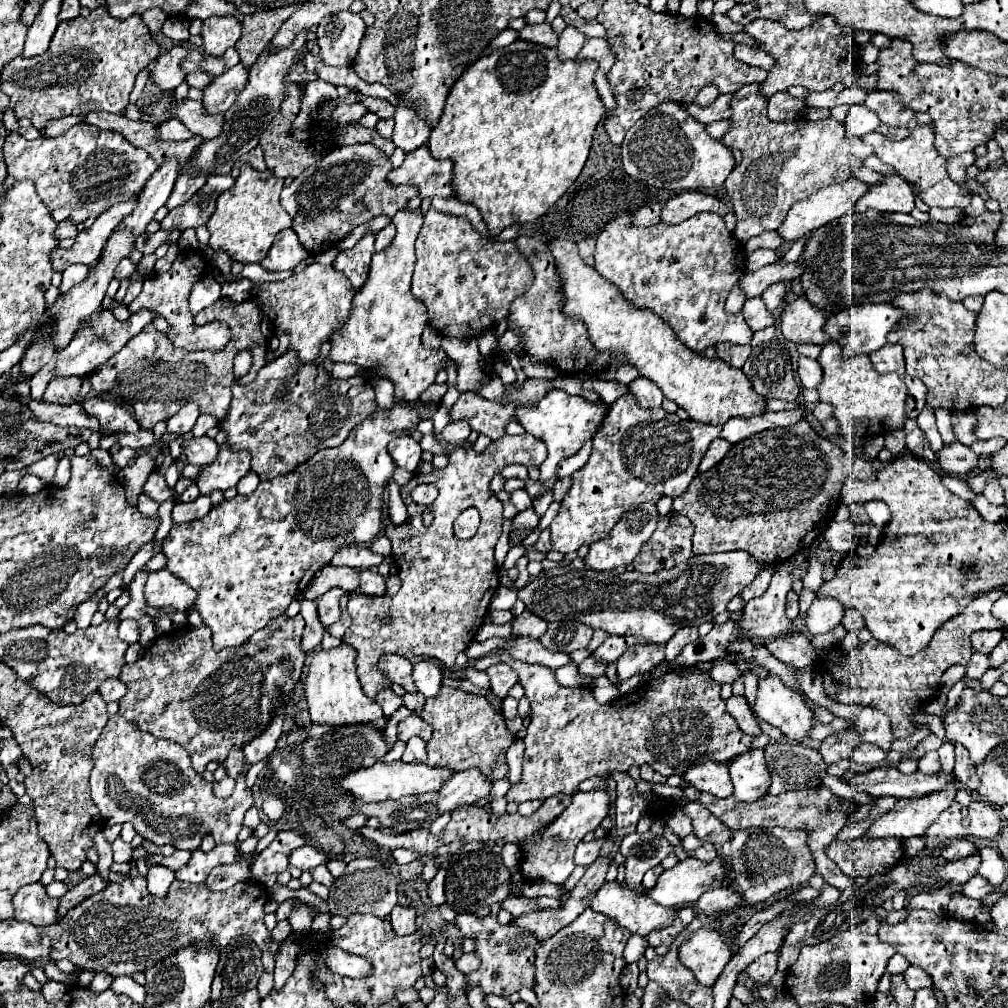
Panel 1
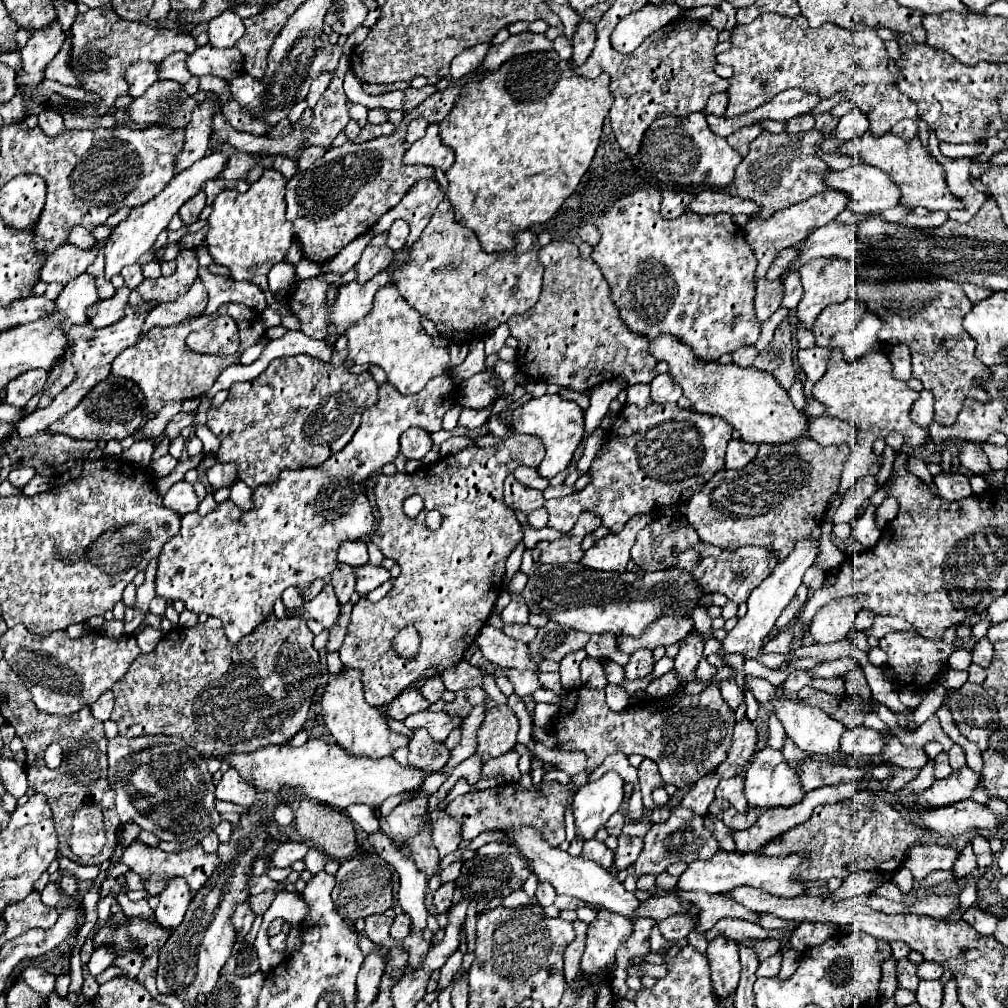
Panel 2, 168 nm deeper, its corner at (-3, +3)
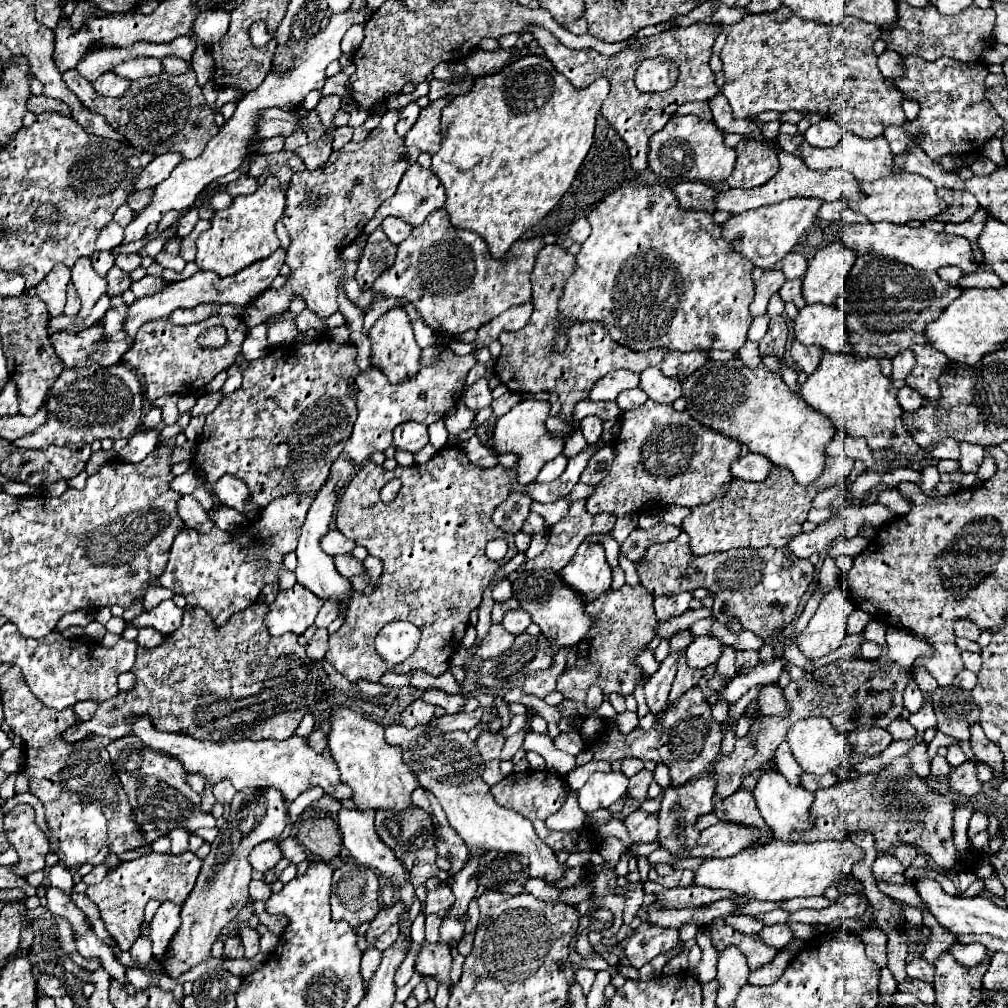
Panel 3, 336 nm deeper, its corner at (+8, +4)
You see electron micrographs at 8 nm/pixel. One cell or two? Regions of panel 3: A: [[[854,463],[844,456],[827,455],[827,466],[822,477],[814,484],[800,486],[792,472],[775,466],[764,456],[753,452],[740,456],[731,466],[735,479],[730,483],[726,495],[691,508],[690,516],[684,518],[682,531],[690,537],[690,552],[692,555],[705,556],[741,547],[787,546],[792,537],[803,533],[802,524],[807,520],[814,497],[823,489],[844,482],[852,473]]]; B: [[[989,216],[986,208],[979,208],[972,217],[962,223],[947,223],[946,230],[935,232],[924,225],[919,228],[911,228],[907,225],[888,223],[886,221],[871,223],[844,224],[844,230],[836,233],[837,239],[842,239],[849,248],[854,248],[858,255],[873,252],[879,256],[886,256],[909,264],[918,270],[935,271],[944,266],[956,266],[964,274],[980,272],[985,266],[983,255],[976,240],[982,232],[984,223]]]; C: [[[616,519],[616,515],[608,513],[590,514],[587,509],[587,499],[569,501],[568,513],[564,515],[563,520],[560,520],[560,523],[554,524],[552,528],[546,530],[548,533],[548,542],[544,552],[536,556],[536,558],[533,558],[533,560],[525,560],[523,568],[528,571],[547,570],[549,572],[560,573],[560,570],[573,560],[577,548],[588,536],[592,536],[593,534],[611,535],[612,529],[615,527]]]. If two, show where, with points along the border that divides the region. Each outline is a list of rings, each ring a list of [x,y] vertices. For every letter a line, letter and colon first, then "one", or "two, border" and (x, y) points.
A: two, border (775, 466), (763, 481), (735, 479)
B: two, border (945, 230), (949, 233), (962, 235), (969, 242), (972, 252), (982, 261)
C: one

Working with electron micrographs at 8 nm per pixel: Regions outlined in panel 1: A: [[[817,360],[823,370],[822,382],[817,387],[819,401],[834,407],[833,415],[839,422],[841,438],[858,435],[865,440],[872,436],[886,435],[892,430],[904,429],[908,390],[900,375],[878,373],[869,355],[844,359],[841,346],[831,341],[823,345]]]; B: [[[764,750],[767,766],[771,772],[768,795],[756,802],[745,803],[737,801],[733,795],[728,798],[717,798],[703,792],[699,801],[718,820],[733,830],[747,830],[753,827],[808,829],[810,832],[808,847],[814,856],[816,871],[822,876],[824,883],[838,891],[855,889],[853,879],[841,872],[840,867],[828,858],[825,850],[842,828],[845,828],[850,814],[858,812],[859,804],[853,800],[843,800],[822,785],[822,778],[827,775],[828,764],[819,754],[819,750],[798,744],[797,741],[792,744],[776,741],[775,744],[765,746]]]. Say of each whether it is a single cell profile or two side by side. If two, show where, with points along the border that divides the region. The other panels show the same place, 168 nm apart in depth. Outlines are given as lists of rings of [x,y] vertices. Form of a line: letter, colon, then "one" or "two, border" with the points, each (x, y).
A: one
B: two, border (821, 785), (802, 790), (783, 791), (777, 794), (768, 793)

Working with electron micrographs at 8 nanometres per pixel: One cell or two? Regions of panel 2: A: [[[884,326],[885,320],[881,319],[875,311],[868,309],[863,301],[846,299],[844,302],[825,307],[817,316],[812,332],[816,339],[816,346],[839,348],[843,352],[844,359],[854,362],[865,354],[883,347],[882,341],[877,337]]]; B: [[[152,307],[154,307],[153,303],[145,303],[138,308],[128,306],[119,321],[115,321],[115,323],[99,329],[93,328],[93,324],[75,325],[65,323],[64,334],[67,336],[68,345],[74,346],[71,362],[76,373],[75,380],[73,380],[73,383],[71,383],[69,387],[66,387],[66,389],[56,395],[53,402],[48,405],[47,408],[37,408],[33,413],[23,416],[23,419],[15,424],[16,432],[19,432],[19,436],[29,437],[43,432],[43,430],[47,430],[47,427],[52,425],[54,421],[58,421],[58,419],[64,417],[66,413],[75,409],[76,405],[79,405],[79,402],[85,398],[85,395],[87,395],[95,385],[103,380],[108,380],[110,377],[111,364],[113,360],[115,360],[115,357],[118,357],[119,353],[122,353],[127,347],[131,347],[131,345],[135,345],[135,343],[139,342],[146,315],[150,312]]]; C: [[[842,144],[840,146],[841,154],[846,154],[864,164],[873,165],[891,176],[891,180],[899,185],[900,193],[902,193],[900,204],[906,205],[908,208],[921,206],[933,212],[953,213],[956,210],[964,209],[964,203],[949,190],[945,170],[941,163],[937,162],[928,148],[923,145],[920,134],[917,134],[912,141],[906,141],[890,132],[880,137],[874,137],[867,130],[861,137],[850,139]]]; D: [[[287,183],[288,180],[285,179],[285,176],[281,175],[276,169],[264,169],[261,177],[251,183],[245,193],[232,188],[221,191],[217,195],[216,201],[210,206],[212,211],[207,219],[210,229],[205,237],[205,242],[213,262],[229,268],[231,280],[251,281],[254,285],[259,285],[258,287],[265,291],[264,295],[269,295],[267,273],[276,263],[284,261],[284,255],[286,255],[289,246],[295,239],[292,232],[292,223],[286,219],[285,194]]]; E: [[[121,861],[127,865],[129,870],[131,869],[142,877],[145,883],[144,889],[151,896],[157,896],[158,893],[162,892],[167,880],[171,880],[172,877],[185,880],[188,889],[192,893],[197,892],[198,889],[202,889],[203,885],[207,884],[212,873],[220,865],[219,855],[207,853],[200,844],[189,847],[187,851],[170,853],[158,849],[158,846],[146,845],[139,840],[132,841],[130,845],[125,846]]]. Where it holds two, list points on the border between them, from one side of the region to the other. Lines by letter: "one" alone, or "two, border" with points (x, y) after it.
A: one
B: one
C: one
D: one
E: one

